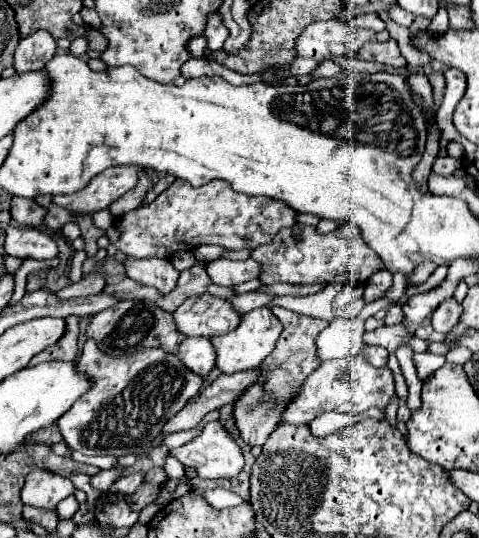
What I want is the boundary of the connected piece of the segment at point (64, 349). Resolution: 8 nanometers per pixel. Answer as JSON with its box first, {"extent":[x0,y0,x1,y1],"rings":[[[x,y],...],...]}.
{"extent":[29,315,79,365],"rings":[[[75,315],[67,317],[69,321],[69,331],[65,333],[65,339],[61,343],[57,343],[55,347],[47,347],[45,351],[41,351],[37,357],[31,359],[29,365],[39,365],[43,361],[51,361],[51,359],[59,359],[59,361],[73,361],[79,355],[79,347],[77,347],[77,337],[79,337],[79,319]]]}

